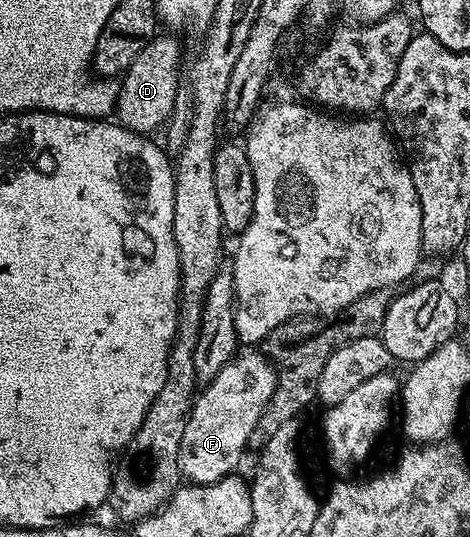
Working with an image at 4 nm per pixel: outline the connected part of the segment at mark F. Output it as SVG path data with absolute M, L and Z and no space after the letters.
M257 350L247 351L250 351L247 355L235 354L230 363L201 388L190 408L184 437L180 437L178 470L190 478L187 480L191 484L215 483L239 470L242 450L248 447L252 433L263 422L274 399L274 390L278 387L275 364L265 354L257 355L254 352Z

